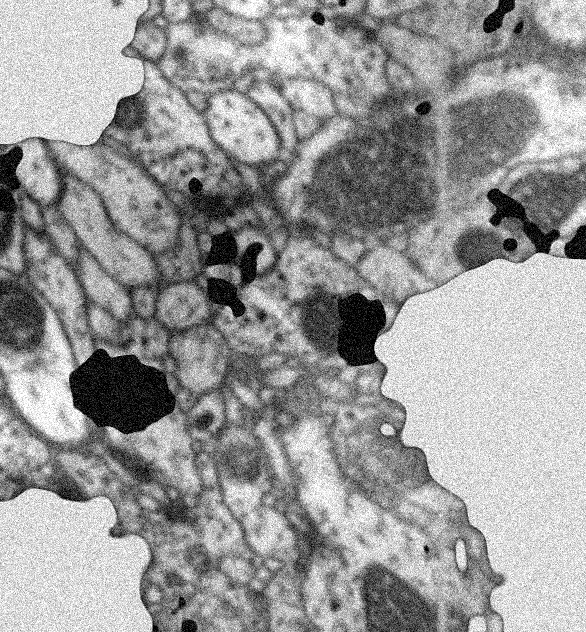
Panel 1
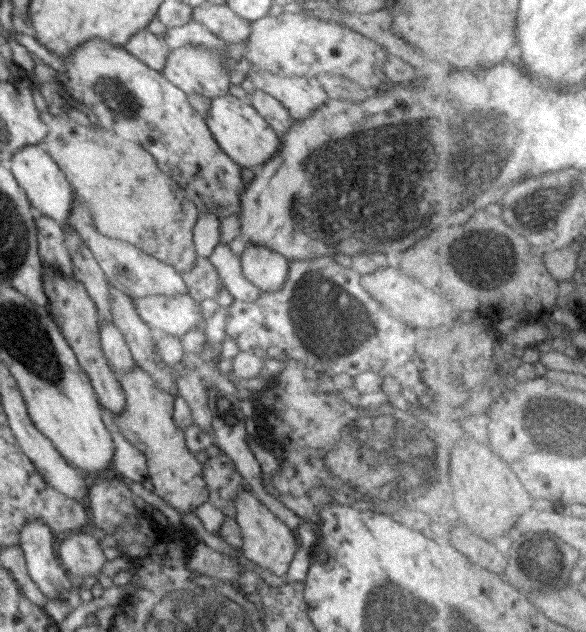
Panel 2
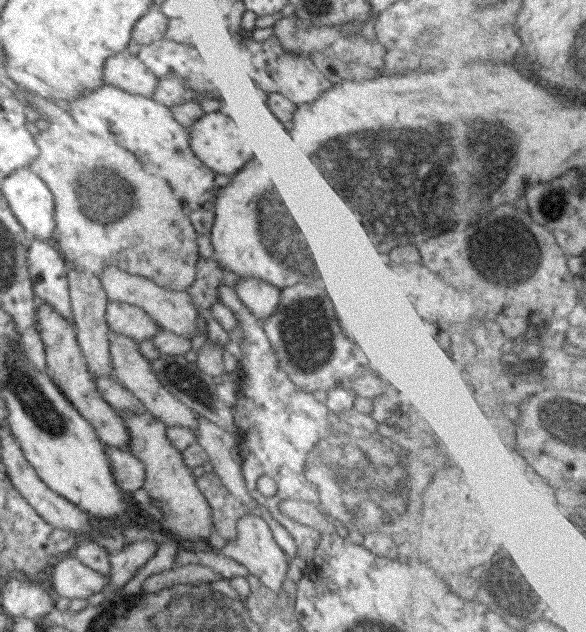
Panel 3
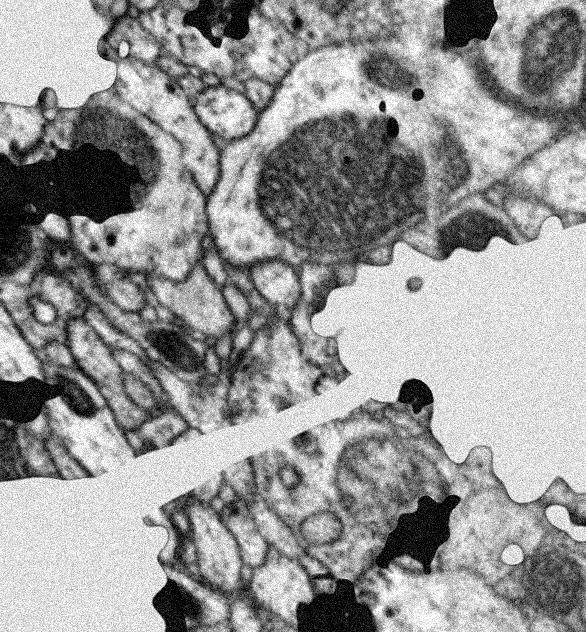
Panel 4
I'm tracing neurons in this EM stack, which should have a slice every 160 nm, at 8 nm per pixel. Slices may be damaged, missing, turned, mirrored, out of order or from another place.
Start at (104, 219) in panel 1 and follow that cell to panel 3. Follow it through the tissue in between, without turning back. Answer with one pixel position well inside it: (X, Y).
(172, 311)

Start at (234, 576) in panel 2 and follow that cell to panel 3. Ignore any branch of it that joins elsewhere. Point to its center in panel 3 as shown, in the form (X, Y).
(181, 575)

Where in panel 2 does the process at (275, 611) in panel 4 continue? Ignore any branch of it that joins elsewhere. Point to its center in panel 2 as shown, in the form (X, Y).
(266, 542)

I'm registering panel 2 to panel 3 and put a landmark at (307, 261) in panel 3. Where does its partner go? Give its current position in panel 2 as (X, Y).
(330, 246)

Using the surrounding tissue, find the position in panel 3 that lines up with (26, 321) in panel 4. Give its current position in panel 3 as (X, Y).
(11, 347)

